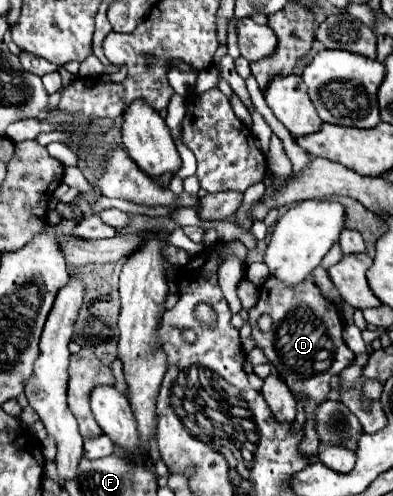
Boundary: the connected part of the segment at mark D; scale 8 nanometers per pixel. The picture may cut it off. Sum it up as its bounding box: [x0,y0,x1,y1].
[248,278,354,456]

